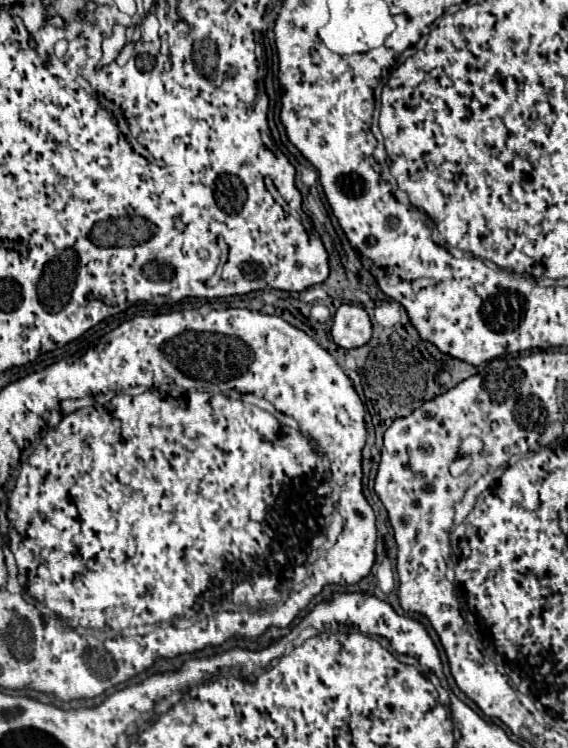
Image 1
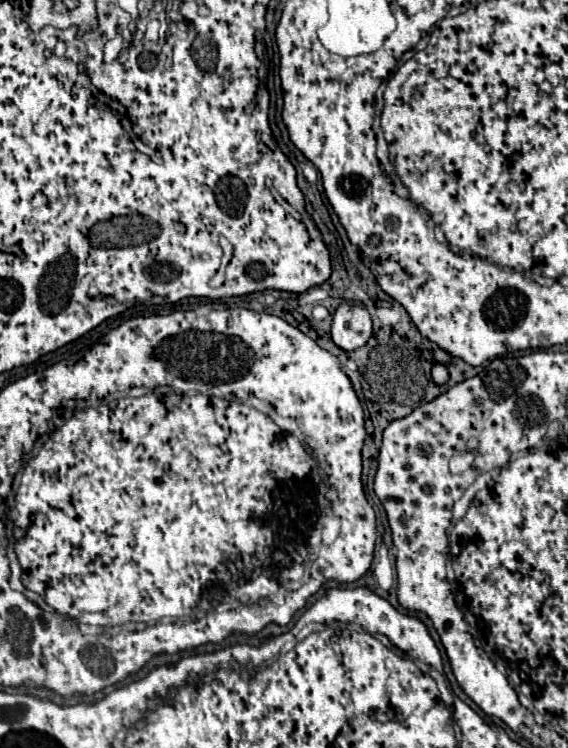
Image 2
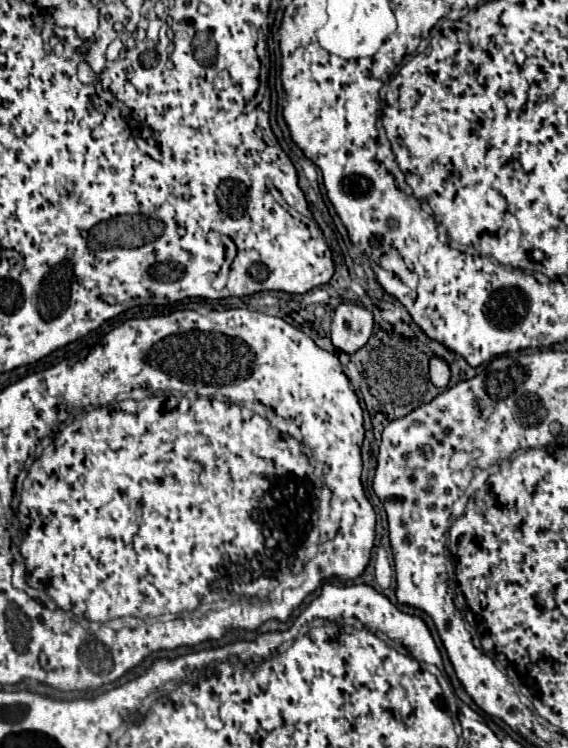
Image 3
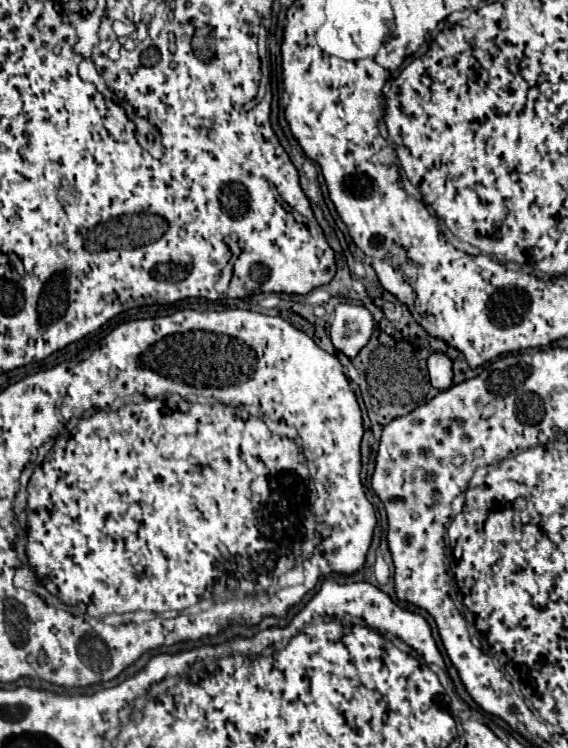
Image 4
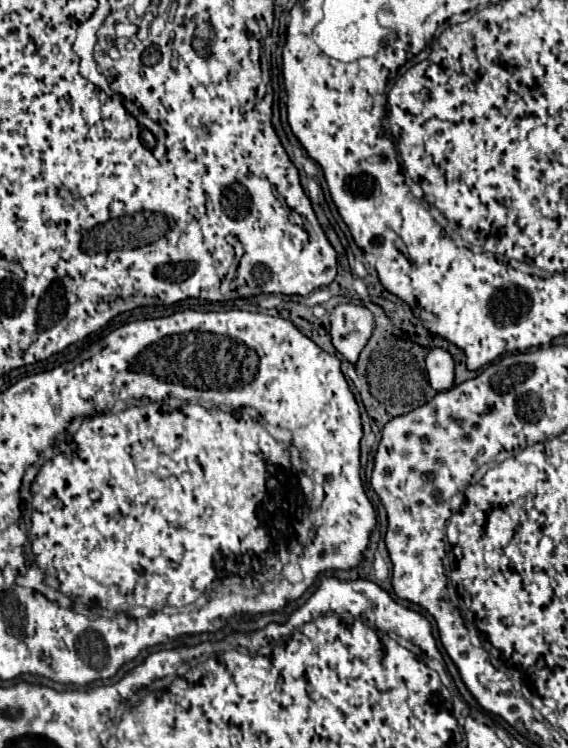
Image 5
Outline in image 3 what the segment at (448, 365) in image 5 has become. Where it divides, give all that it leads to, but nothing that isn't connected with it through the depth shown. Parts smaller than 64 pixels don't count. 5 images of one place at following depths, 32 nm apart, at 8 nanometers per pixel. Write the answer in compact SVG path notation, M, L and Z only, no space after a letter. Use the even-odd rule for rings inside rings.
M432 360L430 362L430 378L432 384L438 388L446 388L450 382L450 368L444 360Z

